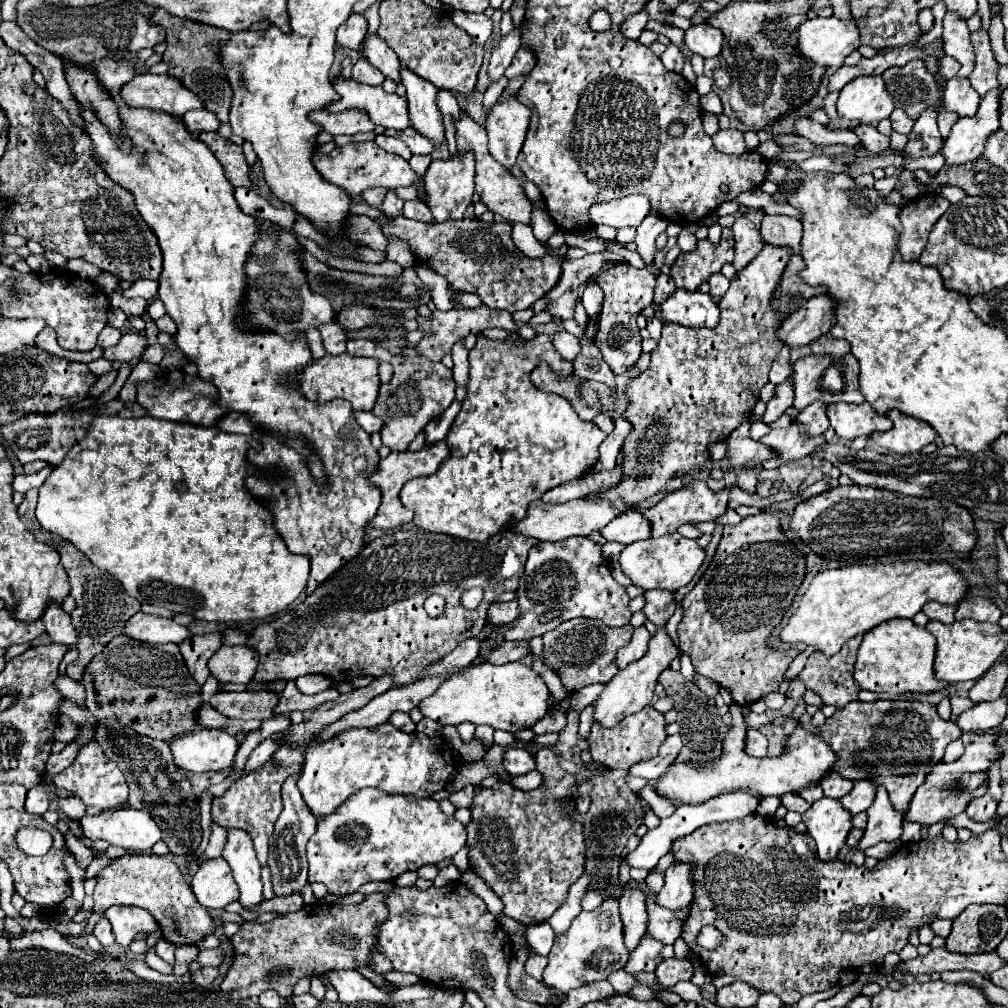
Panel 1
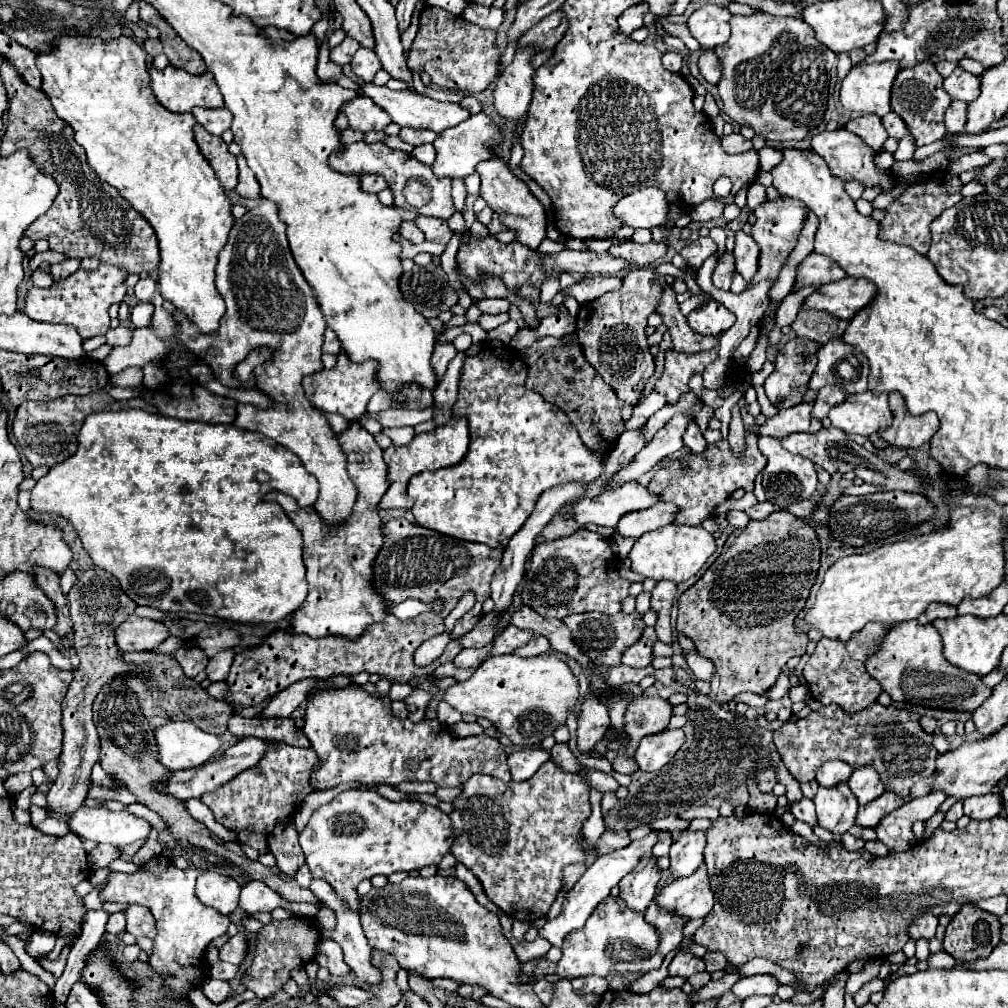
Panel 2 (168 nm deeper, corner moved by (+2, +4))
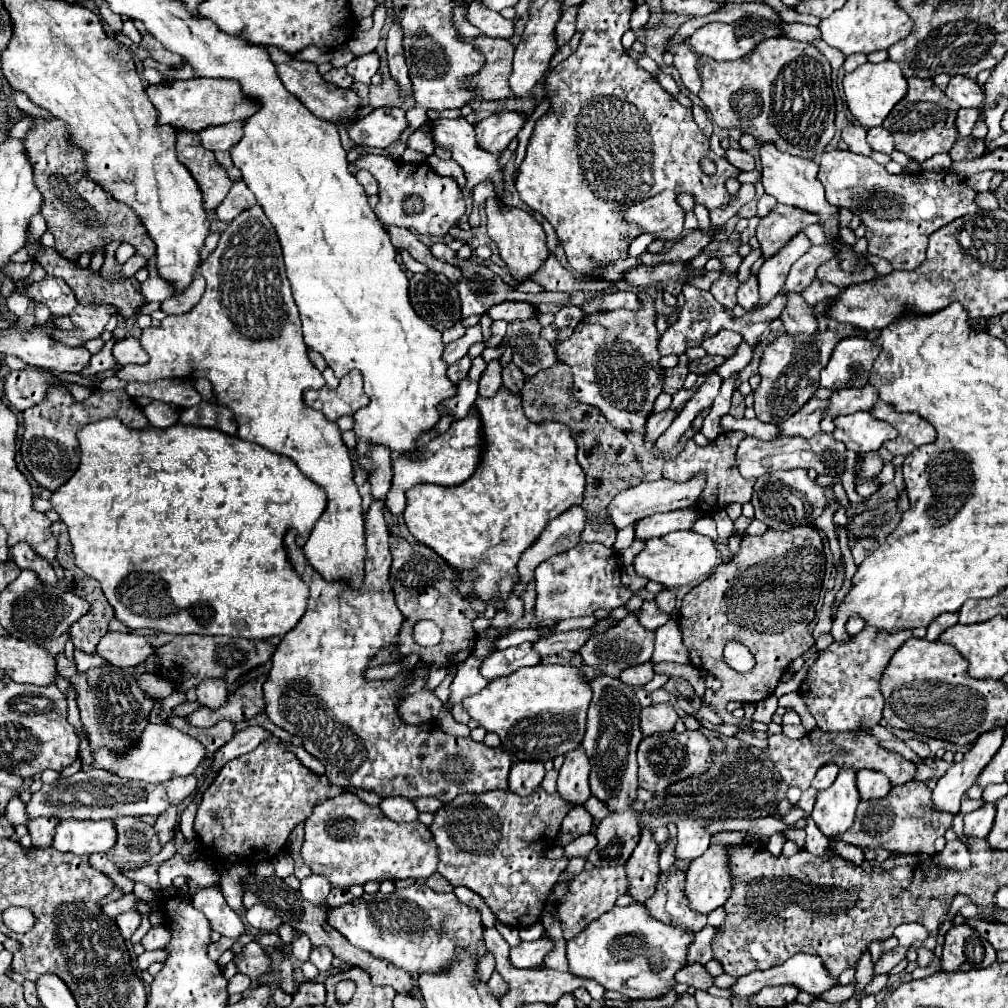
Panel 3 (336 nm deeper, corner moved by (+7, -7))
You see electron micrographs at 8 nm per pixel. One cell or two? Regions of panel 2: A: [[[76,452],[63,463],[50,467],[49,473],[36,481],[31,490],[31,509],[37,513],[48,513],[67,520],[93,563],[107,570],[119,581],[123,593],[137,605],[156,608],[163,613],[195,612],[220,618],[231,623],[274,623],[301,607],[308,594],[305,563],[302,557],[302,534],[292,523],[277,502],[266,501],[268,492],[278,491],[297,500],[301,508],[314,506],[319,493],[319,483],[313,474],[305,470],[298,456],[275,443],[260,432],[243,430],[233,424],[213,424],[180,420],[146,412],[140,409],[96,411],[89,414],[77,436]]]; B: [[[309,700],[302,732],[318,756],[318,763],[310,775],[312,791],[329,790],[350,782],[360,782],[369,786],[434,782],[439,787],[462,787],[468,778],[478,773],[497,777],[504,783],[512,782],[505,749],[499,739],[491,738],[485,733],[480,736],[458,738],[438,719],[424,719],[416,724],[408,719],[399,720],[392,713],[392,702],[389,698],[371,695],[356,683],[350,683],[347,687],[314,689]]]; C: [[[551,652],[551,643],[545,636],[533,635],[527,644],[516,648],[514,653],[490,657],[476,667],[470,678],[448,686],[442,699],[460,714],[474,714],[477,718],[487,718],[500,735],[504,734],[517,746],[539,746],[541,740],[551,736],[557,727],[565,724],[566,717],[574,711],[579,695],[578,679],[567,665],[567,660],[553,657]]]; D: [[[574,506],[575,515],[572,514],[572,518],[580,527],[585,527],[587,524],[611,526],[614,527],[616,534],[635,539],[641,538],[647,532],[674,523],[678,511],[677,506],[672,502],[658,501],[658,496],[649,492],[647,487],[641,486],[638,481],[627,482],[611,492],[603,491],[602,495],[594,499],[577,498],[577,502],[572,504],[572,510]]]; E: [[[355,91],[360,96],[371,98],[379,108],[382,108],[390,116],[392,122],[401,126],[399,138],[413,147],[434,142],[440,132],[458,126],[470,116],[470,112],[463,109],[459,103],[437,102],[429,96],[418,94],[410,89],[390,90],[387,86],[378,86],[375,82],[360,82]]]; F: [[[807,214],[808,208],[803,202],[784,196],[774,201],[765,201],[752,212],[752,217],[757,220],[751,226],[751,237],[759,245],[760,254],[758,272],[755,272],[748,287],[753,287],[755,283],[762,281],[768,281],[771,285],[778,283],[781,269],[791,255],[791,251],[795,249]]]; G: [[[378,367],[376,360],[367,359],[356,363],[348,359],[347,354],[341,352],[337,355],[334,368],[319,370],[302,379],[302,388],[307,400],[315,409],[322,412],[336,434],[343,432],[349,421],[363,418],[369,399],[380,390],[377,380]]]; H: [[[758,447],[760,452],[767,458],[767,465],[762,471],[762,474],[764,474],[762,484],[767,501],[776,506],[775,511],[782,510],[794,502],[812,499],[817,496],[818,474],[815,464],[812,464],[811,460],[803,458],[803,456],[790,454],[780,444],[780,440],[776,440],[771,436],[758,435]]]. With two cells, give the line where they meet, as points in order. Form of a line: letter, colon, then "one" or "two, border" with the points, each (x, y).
A: one
B: one
C: two, border (513, 654), (521, 656), (550, 654)
D: two, border (657, 501), (643, 509), (628, 511), (614, 527)
E: two, border (401, 127), (423, 128), (435, 131), (438, 134)
F: one
G: two, border (322, 413), (334, 412), (342, 415), (348, 421)
H: one

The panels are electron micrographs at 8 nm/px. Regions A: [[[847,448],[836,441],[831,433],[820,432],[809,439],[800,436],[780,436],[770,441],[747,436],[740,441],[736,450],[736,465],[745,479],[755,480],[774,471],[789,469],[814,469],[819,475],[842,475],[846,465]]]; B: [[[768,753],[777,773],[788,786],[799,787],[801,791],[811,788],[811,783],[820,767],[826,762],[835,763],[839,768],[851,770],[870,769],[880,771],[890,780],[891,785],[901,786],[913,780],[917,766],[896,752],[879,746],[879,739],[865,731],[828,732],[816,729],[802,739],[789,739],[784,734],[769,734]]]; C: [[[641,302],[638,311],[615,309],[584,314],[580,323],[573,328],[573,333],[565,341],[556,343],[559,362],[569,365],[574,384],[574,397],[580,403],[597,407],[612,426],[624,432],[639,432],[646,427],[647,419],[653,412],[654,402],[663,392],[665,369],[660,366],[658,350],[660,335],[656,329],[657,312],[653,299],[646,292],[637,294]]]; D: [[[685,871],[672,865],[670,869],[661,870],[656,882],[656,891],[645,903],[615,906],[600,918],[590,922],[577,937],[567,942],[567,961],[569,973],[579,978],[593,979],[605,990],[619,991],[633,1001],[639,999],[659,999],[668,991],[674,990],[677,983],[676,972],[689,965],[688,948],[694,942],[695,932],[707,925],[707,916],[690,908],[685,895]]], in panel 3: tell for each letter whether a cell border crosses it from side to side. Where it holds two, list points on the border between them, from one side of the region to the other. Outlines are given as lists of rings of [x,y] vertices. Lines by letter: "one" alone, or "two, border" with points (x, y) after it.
A: one
B: one
C: one
D: two, border (644, 904), (646, 910), (654, 918), (671, 925), (684, 926), (694, 932)

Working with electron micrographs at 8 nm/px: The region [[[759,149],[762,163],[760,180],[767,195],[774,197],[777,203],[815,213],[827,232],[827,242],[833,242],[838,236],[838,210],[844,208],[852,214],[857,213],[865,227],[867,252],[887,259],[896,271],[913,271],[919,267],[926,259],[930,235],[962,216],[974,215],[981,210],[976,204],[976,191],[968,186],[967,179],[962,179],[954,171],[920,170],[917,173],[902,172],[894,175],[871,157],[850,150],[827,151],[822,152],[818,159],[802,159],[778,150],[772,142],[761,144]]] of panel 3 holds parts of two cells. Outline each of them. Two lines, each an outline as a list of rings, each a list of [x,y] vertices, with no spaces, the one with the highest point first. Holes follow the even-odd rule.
[[[767,142],[759,146],[758,154],[762,171],[760,180],[765,193],[777,200],[777,203],[799,207],[803,211],[815,213],[827,232],[827,242],[833,242],[840,230],[838,226],[838,208],[830,205],[826,200],[824,186],[818,179],[818,159],[802,159],[795,157],[781,150],[778,150],[775,143]]]
[[[850,150],[822,152],[818,162],[818,179],[824,186],[826,200],[839,210],[844,208],[852,214],[860,215],[868,242],[867,252],[887,259],[896,271],[913,271],[919,267],[926,259],[930,235],[962,216],[974,215],[981,210],[976,204],[976,191],[968,186],[967,179],[962,179],[954,171],[920,170],[917,173],[902,172],[894,175],[871,157],[858,155]]]

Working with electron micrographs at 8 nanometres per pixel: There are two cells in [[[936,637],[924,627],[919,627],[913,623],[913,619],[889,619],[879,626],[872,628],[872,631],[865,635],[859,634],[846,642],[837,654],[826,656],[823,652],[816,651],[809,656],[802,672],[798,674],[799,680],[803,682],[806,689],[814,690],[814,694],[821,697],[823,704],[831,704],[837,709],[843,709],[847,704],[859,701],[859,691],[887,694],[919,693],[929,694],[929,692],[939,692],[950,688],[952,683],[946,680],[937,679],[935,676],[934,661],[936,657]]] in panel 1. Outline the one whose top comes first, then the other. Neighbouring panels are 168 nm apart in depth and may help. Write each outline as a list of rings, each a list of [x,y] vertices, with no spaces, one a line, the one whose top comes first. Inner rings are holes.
[[[889,619],[865,633],[856,659],[854,679],[861,689],[879,694],[929,694],[950,688],[952,683],[935,676],[936,645],[936,637],[926,628],[915,625],[913,619]]]
[[[859,634],[846,642],[837,654],[826,656],[823,652],[816,651],[809,656],[802,672],[798,674],[799,680],[803,682],[806,689],[814,690],[814,694],[821,697],[823,704],[831,704],[837,709],[843,709],[847,704],[859,701],[859,691],[862,690],[854,679],[854,668],[858,651],[864,635]]]

